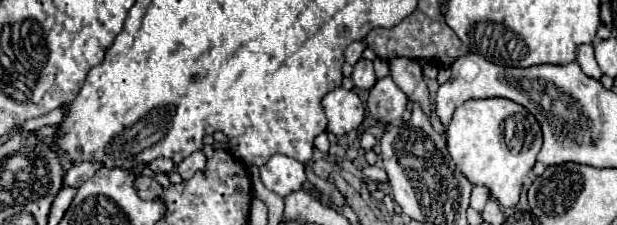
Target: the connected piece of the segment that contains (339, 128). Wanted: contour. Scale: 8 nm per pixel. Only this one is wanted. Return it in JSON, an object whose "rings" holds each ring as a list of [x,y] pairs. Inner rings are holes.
{"rings":[[[343,87],[327,93],[321,99],[321,107],[327,115],[327,131],[335,133],[337,137],[357,129],[363,121],[363,103],[361,99]]]}

